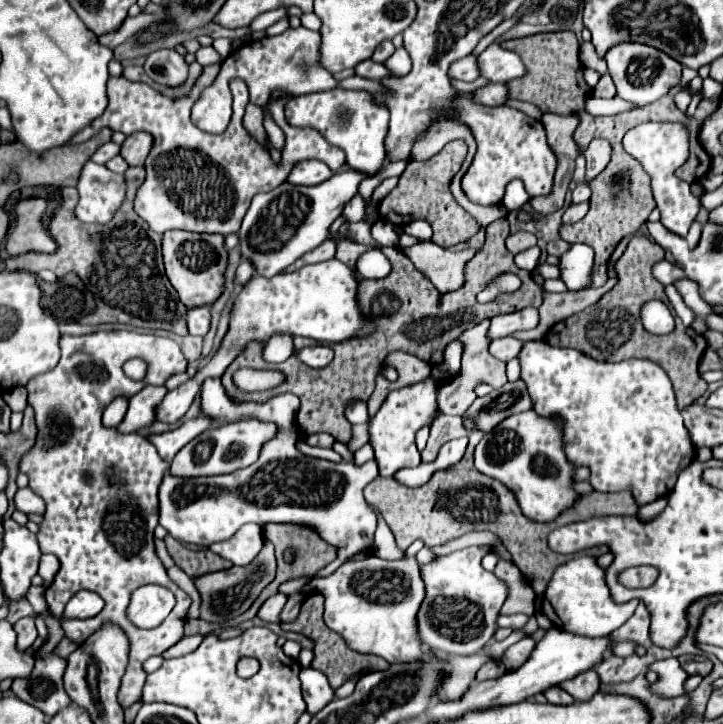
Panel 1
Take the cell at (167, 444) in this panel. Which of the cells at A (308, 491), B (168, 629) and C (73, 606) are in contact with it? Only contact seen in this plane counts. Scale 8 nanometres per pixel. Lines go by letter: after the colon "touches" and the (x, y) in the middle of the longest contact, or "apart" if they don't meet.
A: touches (209, 417)
B: touches (157, 451)
C: apart

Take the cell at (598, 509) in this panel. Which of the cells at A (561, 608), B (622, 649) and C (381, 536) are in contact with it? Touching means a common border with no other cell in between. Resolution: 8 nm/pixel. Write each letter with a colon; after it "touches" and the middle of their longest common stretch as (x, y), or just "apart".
A: touches (556, 569)
B: apart
C: touches (389, 529)

